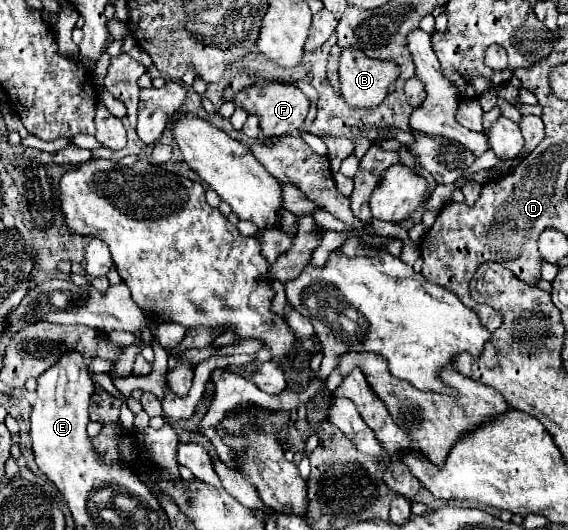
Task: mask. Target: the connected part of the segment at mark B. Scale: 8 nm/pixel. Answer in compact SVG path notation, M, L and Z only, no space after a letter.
M343 49L339 59L341 97L349 107L371 109L387 97L387 87L399 77L393 61L377 61L357 49Z

